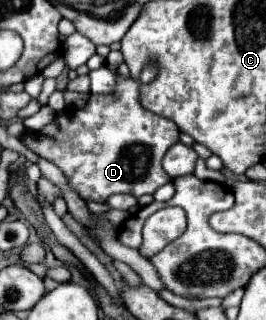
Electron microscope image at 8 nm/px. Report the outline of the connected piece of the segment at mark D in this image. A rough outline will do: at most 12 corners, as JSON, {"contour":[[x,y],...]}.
{"contour":[[138,79],[28,135],[84,201],[154,193],[174,121]]}

